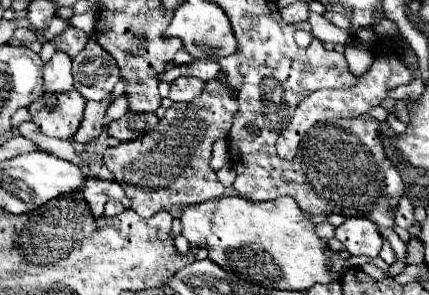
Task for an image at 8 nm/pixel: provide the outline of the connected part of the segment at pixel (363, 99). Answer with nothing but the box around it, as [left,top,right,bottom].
[275,39,413,159]

